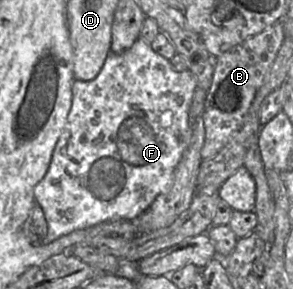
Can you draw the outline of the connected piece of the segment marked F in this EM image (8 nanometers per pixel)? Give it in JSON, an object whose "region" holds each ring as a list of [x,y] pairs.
{"region":[[[141,35],[127,51],[121,54],[110,51],[94,80],[73,82],[72,106],[66,124],[53,150],[49,169],[33,192],[48,226],[41,245],[100,223],[135,220],[157,196],[171,189],[175,169],[193,133],[189,111],[196,88],[195,76],[189,70],[175,71],[170,60],[155,53]]]}

